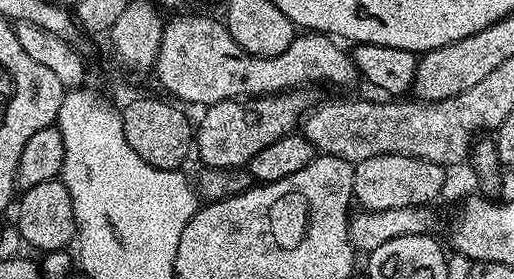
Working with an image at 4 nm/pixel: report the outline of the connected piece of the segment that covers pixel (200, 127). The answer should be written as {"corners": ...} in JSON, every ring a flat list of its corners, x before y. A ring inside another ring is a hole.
{"corners":[[293,89,282,91,279,95,257,95,250,99,227,99,217,103,209,103,203,108,204,116,200,123,194,127,194,151,200,154,200,159,204,162,205,168,223,167,225,169,244,169,248,162,261,149,266,149,266,145,274,145,276,139,281,139,286,133,297,130,298,124,303,120,309,110,307,90]]}

